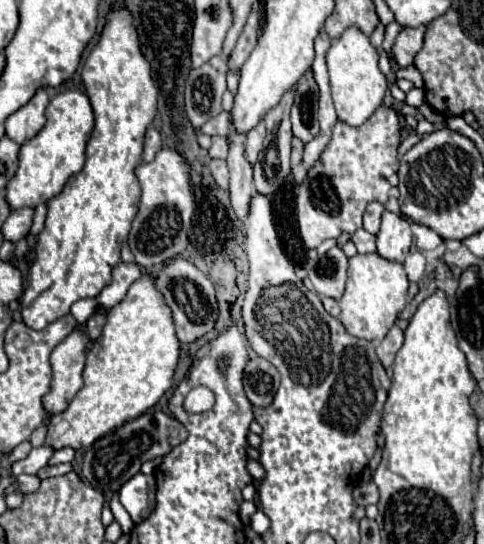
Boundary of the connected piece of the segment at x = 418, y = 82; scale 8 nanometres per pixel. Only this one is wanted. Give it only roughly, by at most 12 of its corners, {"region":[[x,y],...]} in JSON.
{"region":[[416,67],[398,69],[398,79],[408,79],[416,87],[424,87]]}

